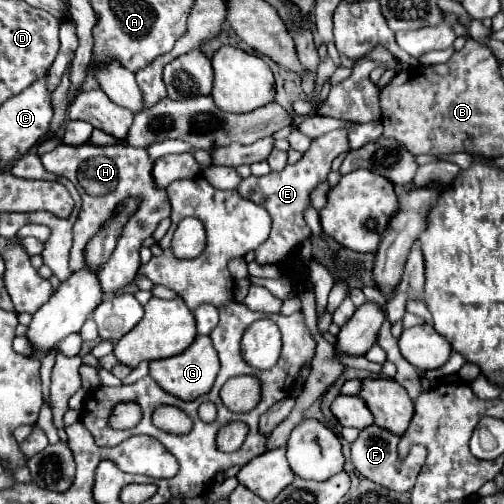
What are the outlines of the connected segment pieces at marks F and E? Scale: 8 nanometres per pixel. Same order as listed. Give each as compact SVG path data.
M371 425L367 429L363 429L357 437L357 441L351 445L351 461L355 465L355 469L369 481L387 487L391 491L397 493L405 493L411 491L417 479L417 473L425 461L425 449L423 447L413 447L411 453L407 455L405 461L399 461L397 457L397 443L399 437L395 437L393 433L387 433L387 429L379 429L377 425Z
M345 127L317 137L311 143L311 149L295 165L287 165L281 173L269 173L263 177L251 175L239 183L237 191L245 191L243 193L245 199L263 205L273 219L273 227L267 241L259 245L259 249L255 249L257 263L283 263L293 253L293 249L297 249L299 243L311 235L303 219L303 209L309 205L309 193L317 183L327 179L327 173L331 171L331 161L343 151L349 151L349 139Z

